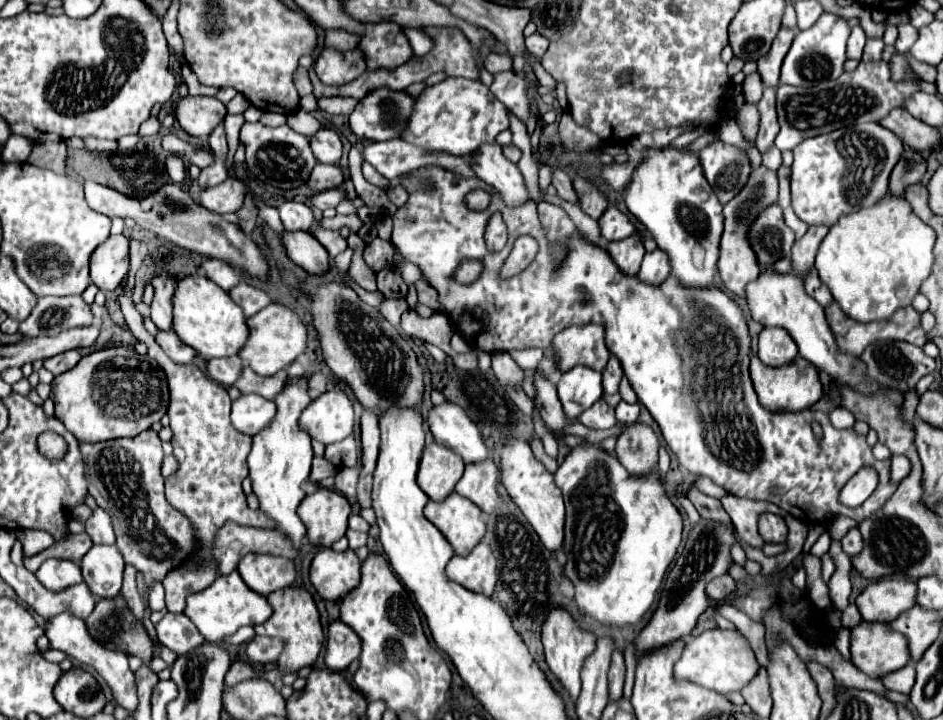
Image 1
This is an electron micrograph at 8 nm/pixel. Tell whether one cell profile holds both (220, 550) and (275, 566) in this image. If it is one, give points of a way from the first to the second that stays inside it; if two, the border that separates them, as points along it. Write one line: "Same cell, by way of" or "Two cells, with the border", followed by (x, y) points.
Two cells, with the border (236, 570), (239, 561), (243, 557), (245, 557), (245, 555), (251, 553), (271, 554), (274, 556), (281, 556), (286, 557), (287, 559), (295, 560)

